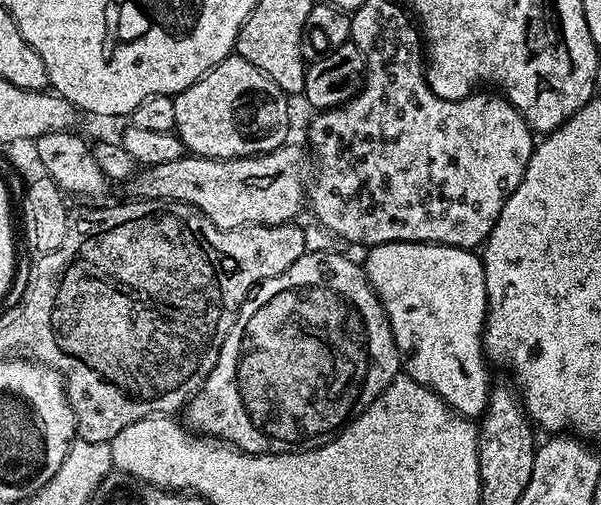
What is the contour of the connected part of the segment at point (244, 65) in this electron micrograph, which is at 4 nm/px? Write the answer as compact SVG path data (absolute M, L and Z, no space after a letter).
M231 54L223 58L216 67L209 68L192 86L188 86L174 96L174 105L176 106L176 126L174 127L174 132L182 139L185 151L196 156L207 156L213 160L231 160L241 156L258 156L261 152L276 150L280 145L287 143L291 139L290 104L286 100L289 100L287 93L282 92L280 86L276 86L276 82L272 82L272 78L268 78L268 74L256 70L256 66L252 66L252 62L248 62L242 56Z

